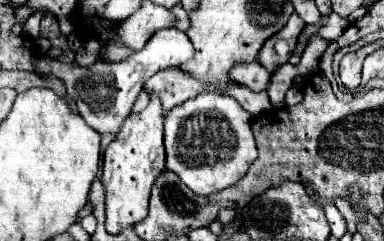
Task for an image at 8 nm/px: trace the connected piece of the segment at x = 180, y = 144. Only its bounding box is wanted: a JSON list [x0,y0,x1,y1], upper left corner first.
[165,93,257,195]

